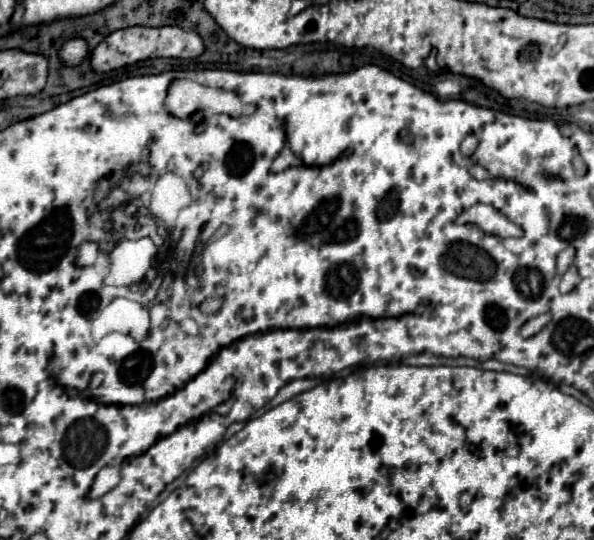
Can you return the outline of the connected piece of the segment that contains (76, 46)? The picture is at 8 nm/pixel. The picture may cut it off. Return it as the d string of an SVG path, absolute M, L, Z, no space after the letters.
M76 37L76 39L70 39L62 45L62 49L58 51L58 57L64 65L68 67L74 67L74 65L80 65L84 61L84 57L88 57L88 43L86 39L82 37Z

